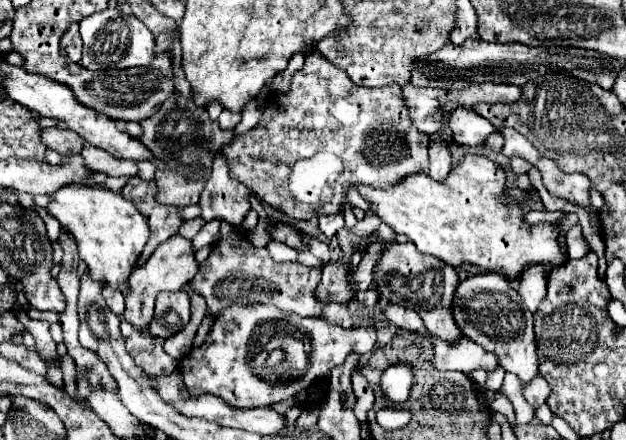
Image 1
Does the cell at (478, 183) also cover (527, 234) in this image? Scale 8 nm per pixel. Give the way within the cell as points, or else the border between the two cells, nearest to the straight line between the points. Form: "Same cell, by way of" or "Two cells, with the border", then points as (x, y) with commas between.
Same cell, by way of (474, 192), (503, 226)

